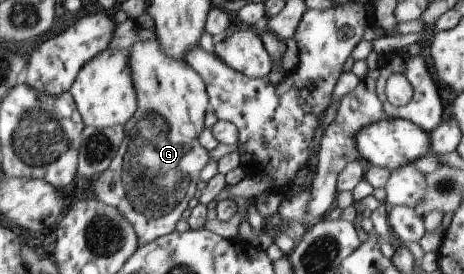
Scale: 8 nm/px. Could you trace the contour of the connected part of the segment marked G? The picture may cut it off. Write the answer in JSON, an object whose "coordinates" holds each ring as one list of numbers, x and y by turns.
{"coordinates":[[137,39,133,43,133,46,128,50,129,52,129,68,131,68,131,75,133,78,133,88,137,92,137,110,133,114,131,120,127,121,125,126,126,137,124,138,123,147,117,149,117,154,115,158,111,161,109,168,104,170,100,175,92,180,94,197,99,202,103,204,117,208,121,213,121,216,133,226,135,234,137,235,139,241,139,247,153,242,156,238,165,236,170,232,175,231,175,224,181,218,181,214,185,212,187,206,193,196,195,196,195,191,202,186,199,174,201,170,207,165,207,150,199,143,199,134,203,131,205,126,203,122,205,120,205,114,207,114,207,106,209,106,209,100,207,96,207,86,203,82,200,74,197,74,196,70,185,60,177,60,176,58,167,58,163,52,161,52,161,47,159,42,156,40,140,40]]}

